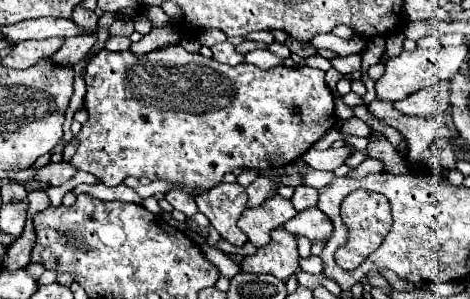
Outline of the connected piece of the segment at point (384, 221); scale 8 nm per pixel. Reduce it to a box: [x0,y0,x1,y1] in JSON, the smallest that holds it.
[335,189,391,269]

